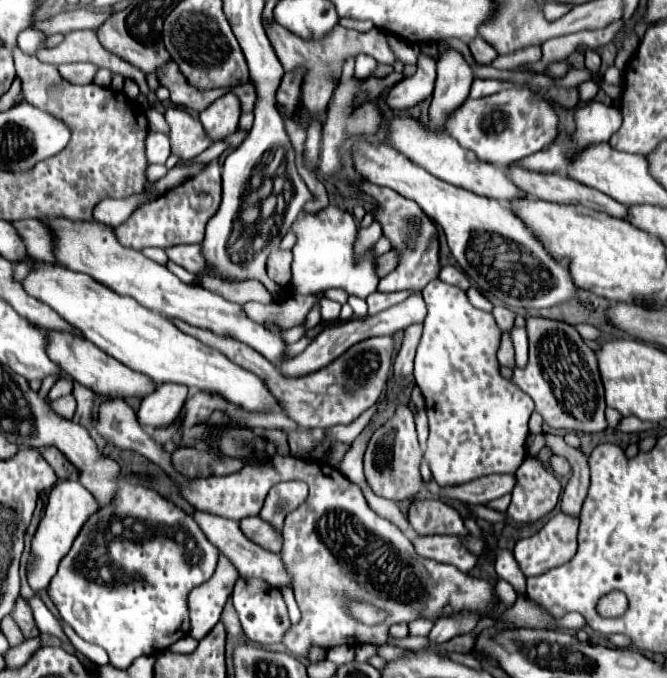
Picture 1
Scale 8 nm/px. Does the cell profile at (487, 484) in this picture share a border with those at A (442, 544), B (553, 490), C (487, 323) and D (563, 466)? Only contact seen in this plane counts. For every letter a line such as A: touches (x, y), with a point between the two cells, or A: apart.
A: apart
B: touches (514, 483)
C: touches (472, 480)
D: apart

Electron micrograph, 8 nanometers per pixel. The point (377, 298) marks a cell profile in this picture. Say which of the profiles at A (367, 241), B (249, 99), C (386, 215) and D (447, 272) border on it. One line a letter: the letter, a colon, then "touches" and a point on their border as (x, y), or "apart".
A: apart
B: apart
C: touches (393, 291)
D: apart

